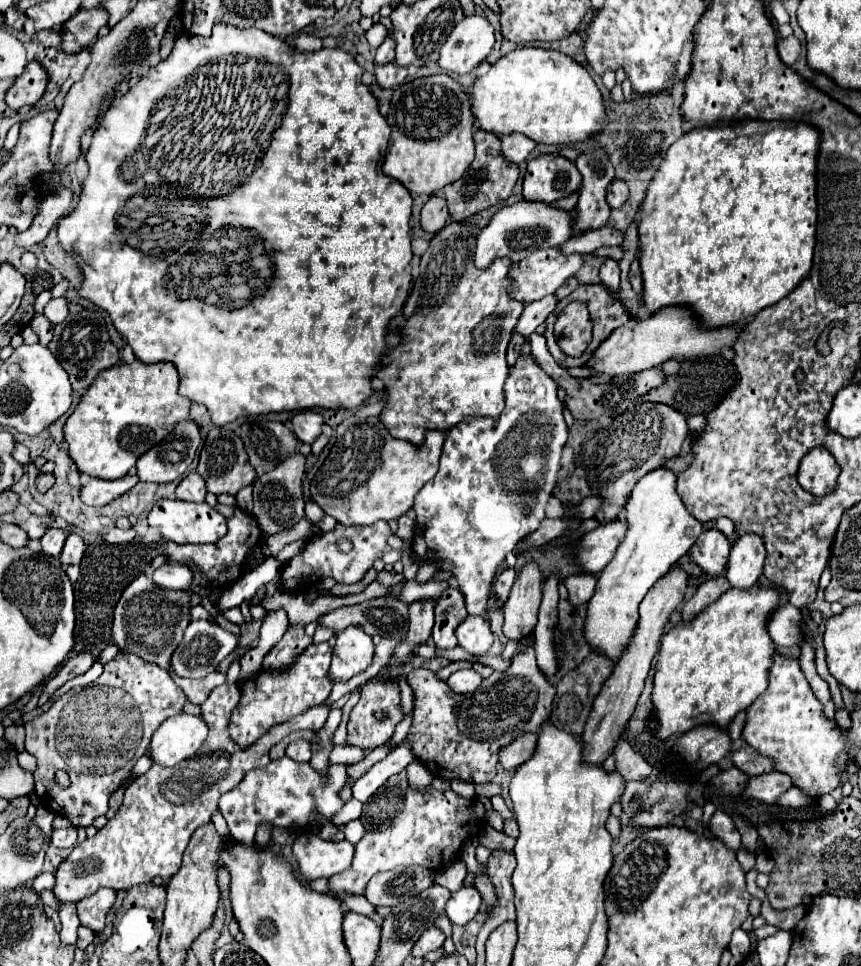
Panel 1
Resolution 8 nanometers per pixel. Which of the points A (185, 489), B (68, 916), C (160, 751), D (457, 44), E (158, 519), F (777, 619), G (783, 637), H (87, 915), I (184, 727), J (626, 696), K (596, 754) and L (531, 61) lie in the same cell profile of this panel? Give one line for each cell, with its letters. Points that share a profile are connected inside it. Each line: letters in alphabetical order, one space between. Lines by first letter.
A
B
C I
D
E
F G
H
J K
L

